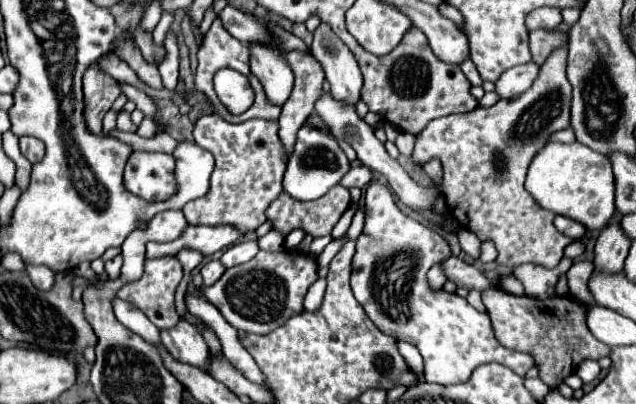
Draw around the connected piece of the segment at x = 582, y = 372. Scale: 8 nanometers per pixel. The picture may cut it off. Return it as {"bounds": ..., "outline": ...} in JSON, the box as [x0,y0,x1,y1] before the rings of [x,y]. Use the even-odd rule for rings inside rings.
{"bounds":[575,360,601,384],"outline":[[[587,360],[587,362],[583,362],[583,364],[579,364],[579,368],[575,370],[575,374],[587,384],[587,382],[593,382],[597,376],[599,376],[599,372],[601,372],[601,368],[599,368],[599,364],[593,360]]]}

